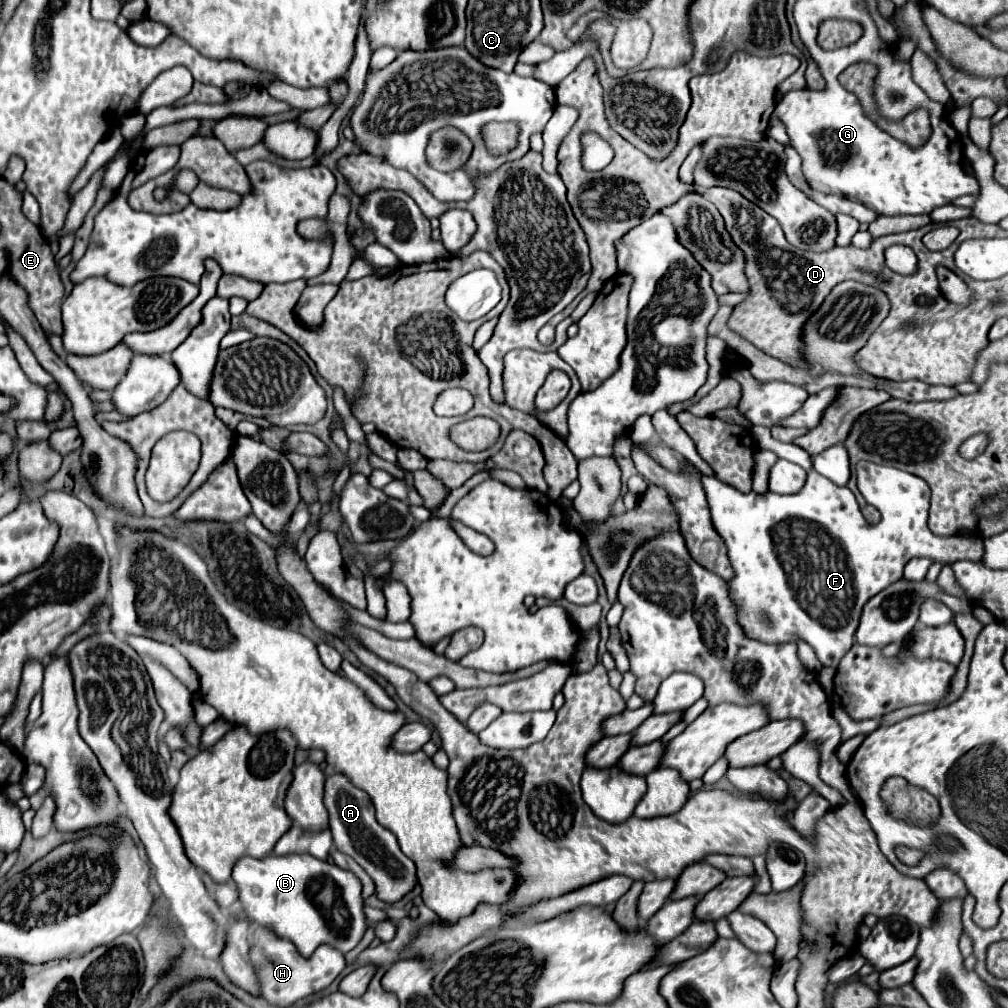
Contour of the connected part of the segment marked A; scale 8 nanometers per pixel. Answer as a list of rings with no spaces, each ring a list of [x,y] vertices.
[[[333,773],[325,779],[323,803],[329,813],[329,829],[333,835],[333,845],[337,847],[337,851],[353,857],[369,873],[369,877],[375,881],[377,897],[383,903],[389,905],[397,903],[415,889],[417,885],[415,863],[405,853],[401,853],[395,835],[377,823],[375,807],[367,797],[367,793],[355,787],[347,775]]]

